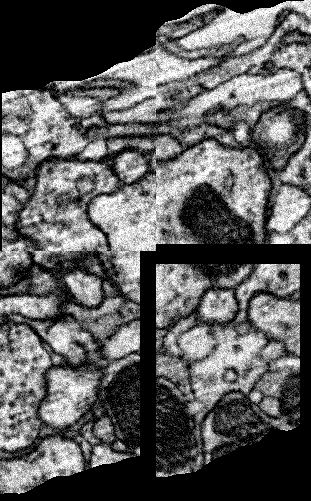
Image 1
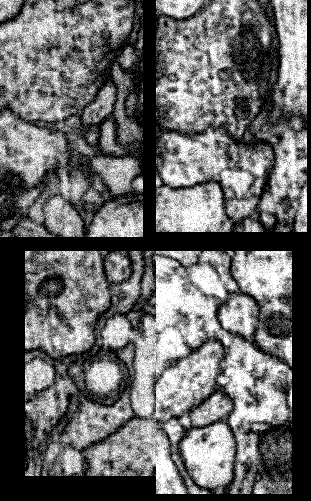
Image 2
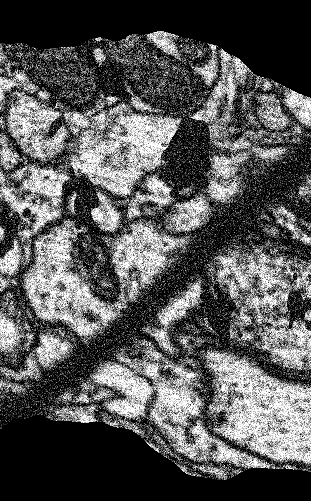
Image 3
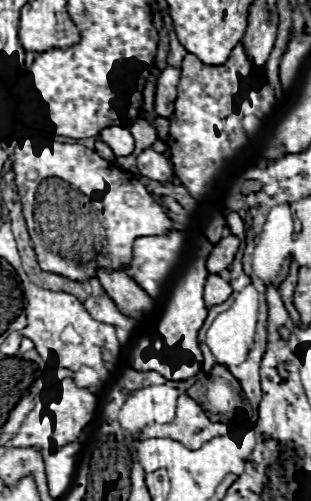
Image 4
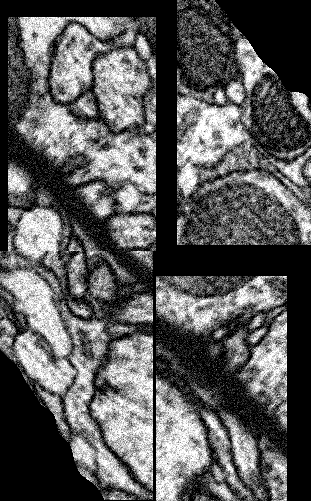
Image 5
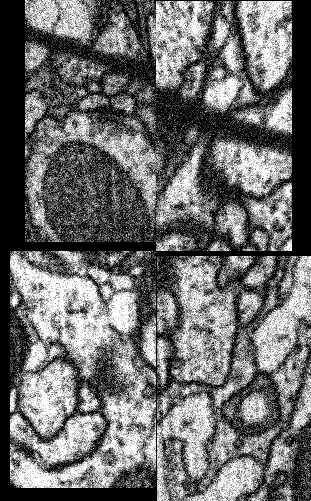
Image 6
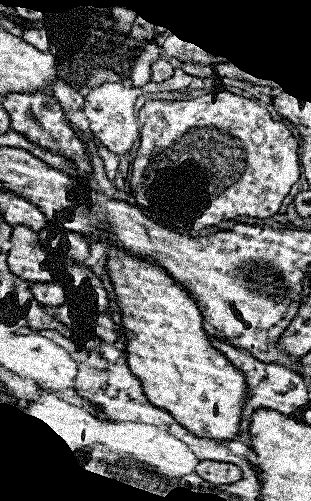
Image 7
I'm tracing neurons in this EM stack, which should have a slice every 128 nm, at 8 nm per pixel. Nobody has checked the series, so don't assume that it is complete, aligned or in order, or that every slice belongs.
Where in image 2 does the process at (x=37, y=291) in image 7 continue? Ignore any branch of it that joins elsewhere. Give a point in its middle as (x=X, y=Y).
(x=118, y=266)

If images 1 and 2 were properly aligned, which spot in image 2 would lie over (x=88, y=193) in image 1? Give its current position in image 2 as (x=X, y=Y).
(x=228, y=181)

